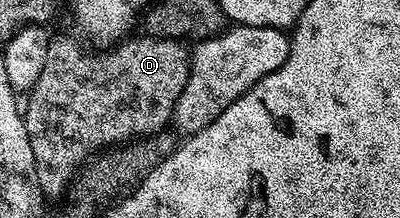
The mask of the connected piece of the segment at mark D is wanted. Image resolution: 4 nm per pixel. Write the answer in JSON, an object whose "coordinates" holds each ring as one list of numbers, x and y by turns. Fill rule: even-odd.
{"coordinates":[[138,35,124,38,106,50,95,50,99,52,86,52,71,36,55,36,50,41,41,76,26,97,27,108,25,104,22,109,29,146,33,146,33,180,44,197,61,195,75,168,82,169,96,154,136,138,152,137,153,132,171,124,171,114,191,69,188,45,181,40]]}

